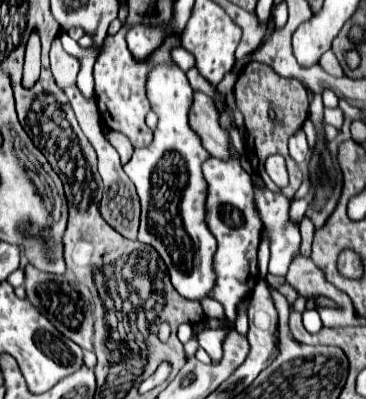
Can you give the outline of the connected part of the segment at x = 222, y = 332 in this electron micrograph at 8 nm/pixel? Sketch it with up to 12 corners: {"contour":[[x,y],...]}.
{"contour":[[205,328],[199,346],[213,362],[223,358],[223,342],[231,328]]}

